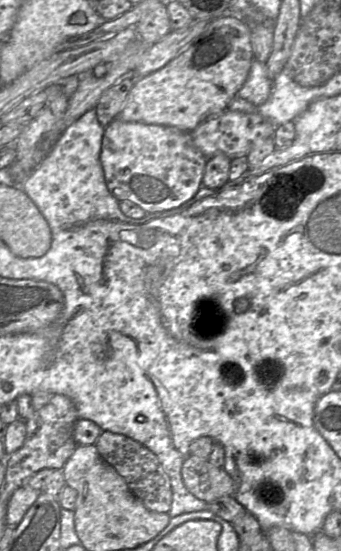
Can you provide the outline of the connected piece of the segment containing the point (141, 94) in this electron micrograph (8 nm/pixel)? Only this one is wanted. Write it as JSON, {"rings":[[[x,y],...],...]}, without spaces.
{"rings":[[[233,16],[214,18],[205,31],[192,40],[178,56],[164,67],[135,82],[117,118],[125,122],[170,126],[182,131],[192,131],[207,118],[227,109],[245,82],[253,60],[250,29],[246,22]]]}

